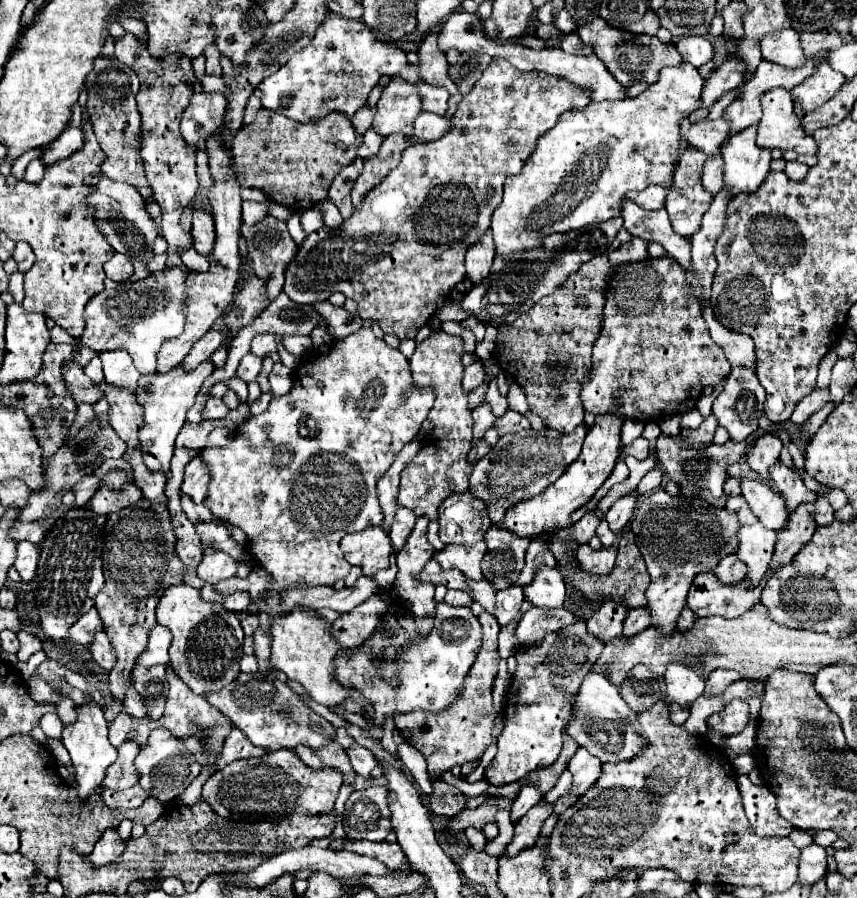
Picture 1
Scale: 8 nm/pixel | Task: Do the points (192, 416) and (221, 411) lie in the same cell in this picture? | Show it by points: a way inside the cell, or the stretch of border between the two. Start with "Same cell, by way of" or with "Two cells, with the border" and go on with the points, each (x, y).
Two cells, with the border (204, 419), (202, 415), (205, 409), (207, 399)

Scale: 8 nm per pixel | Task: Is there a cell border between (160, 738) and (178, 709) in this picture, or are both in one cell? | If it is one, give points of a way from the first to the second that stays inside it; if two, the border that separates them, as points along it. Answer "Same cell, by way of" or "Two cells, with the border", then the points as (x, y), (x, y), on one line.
Two cells, with the border (140, 748), (147, 746), (151, 731), (159, 727), (168, 729), (179, 739), (199, 736), (204, 747), (206, 759), (199, 776), (190, 784)

